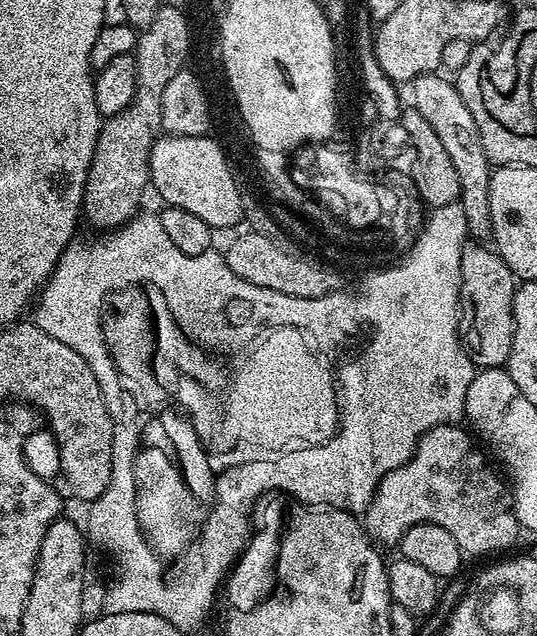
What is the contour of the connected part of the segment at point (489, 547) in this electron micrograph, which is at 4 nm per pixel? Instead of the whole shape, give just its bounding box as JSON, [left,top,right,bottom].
[364,423,520,556]

